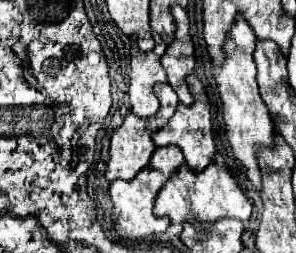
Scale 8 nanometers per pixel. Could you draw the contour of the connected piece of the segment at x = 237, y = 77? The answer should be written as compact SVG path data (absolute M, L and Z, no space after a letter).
M237 18L237 24L231 28L227 42L225 42L225 64L221 68L213 68L213 76L217 80L217 88L219 88L219 96L223 102L223 120L227 126L227 138L229 144L235 152L235 158L245 166L247 170L247 178L251 180L251 184L255 186L257 192L261 192L261 170L257 164L257 150L261 146L265 148L273 148L275 136L273 136L273 124L271 118L267 114L267 108L259 96L259 86L255 80L255 52L257 40L253 30L249 28L249 24L243 18Z

